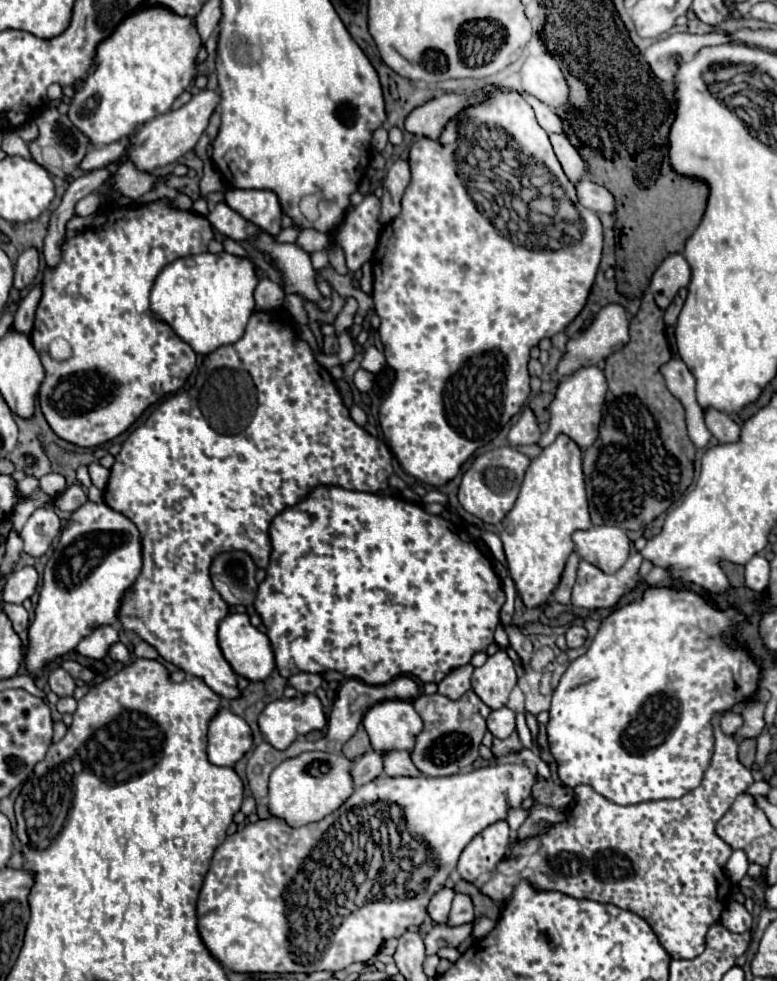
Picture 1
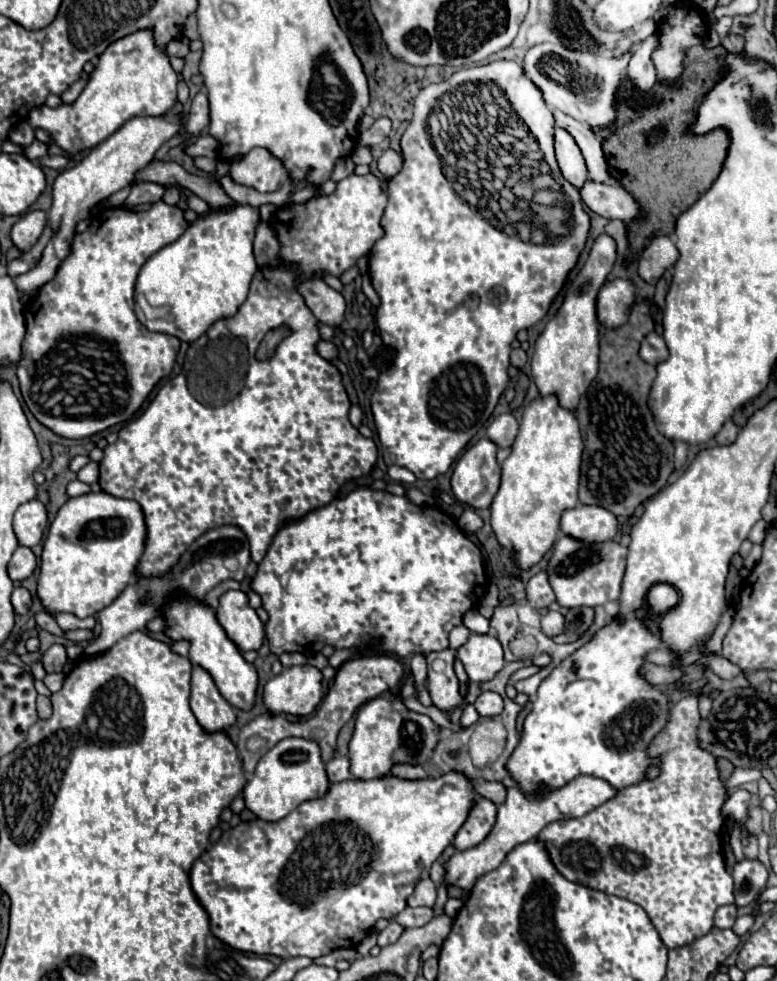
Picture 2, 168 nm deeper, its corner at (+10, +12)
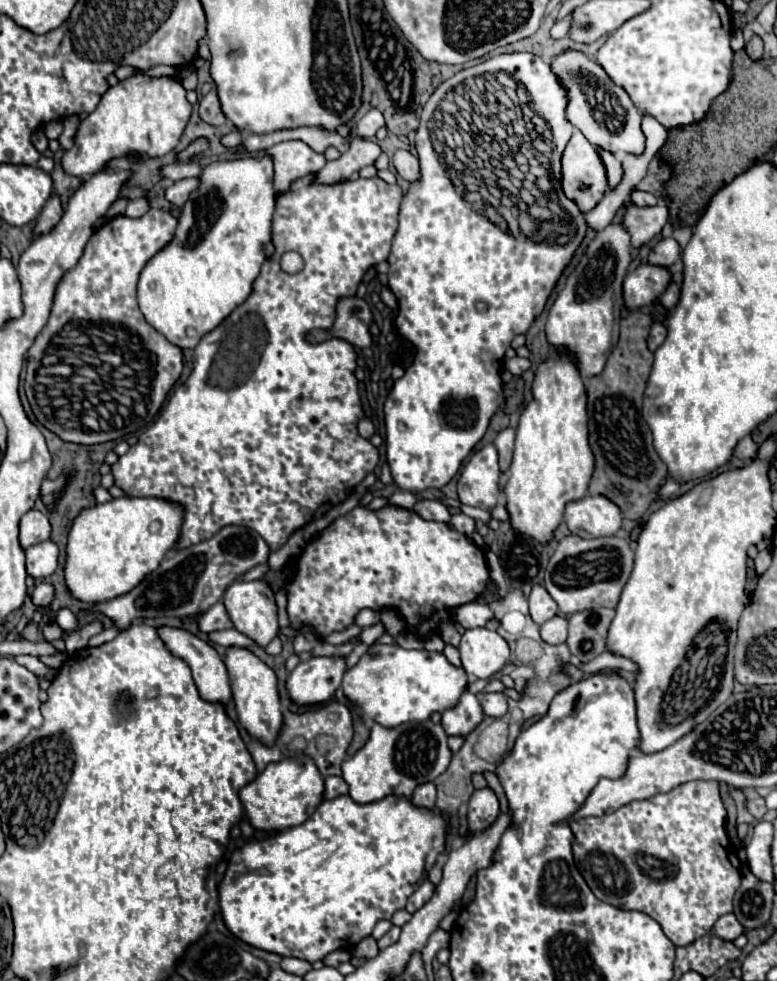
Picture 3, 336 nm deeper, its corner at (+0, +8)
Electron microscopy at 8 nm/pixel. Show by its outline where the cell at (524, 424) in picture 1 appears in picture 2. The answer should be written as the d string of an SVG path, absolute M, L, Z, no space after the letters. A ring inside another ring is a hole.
M500 414L486 428L486 436L498 448L510 448L512 446L512 440L516 438L516 424L518 424L518 420L512 414Z

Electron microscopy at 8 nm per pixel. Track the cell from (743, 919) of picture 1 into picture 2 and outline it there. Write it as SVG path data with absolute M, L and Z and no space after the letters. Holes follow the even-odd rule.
M730 904L730 906L720 906L714 914L714 926L716 928L732 928L734 922L736 922L736 906Z

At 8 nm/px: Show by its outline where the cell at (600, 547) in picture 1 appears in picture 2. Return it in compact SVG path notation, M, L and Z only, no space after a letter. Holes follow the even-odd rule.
M578 504L576 508L562 512L560 530L576 540L600 542L614 538L618 530L618 522L616 516L602 506Z

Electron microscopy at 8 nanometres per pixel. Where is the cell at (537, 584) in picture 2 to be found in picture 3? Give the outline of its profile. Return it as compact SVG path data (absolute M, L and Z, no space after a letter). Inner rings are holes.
M536 584L530 594L530 616L536 624L544 624L546 620L554 618L558 614L558 604L554 604L554 598L542 588L542 584Z

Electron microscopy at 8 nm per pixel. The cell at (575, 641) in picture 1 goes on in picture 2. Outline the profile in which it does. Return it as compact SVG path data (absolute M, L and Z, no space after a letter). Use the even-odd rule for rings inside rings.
M546 612L540 620L540 630L546 636L558 636L564 630L564 616L560 612Z

